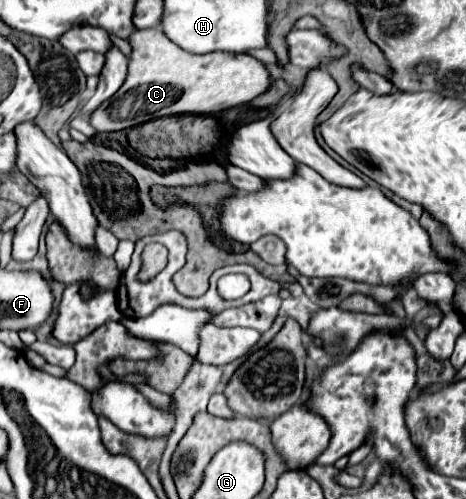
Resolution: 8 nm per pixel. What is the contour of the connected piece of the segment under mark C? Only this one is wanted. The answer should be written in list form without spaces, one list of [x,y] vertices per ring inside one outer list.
[[[155,27],[133,31],[127,37],[127,43],[131,45],[131,57],[121,89],[87,117],[97,131],[131,129],[151,119],[171,115],[219,113],[249,103],[271,83],[263,63],[255,57],[225,51],[193,55],[181,51],[181,47],[173,47],[173,43],[169,43]]]

